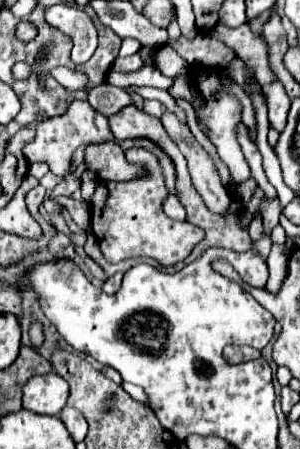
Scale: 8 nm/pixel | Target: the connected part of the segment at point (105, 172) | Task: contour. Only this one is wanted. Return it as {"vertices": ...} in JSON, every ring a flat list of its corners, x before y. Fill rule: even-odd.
{"vertices":[[114,141,87,145,85,165,89,171,99,175,99,179,107,181,131,181,145,173,143,167,133,167,127,163,123,149]]}

